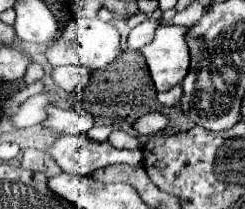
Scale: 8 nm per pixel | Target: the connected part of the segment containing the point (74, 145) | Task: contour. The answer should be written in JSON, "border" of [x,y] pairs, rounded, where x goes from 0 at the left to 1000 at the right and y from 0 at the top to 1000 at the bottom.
{"border":[[[257,651],[200,708],[200,737],[257,823],[306,842],[363,842],[453,785],[567,794],[584,766],[576,718],[486,718],[445,670],[388,679],[355,651]]]}

